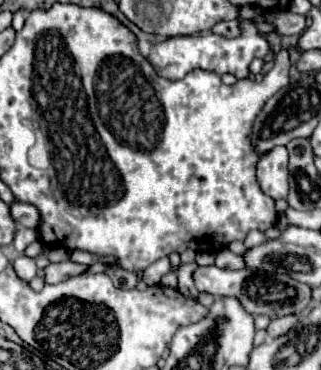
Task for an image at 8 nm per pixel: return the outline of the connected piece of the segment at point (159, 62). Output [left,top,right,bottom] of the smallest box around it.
[150,23,270,79]

